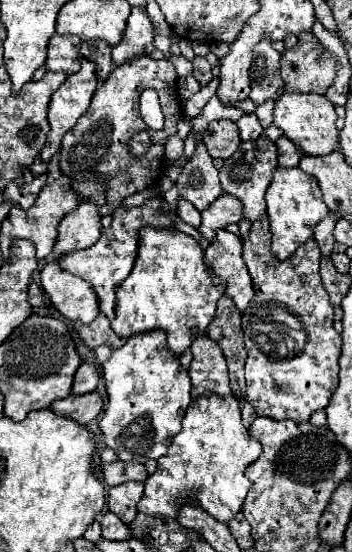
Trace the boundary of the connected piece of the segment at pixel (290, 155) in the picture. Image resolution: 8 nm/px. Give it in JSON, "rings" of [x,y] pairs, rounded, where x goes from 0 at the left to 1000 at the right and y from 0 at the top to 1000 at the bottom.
{"rings":[[[798,246],[787,254],[787,275],[793,275],[793,301],[804,304],[844,301],[849,290],[866,283],[849,268],[838,268],[838,261],[815,246]]]}

